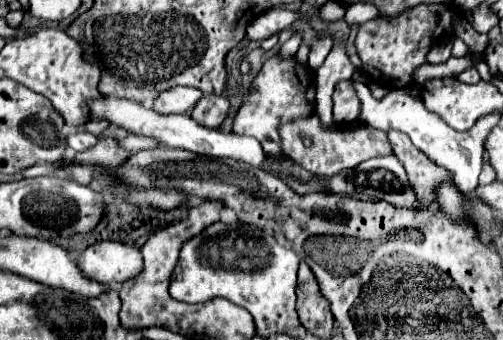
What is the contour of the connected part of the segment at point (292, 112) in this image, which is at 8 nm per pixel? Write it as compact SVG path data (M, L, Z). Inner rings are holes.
M276 53L276 55L272 55L272 57L264 63L264 67L260 69L260 73L258 73L256 79L252 81L250 89L244 93L242 105L240 105L240 109L236 111L234 121L232 121L232 133L236 133L236 135L250 135L250 137L258 139L260 145L262 145L262 149L264 149L264 153L266 153L268 157L272 157L274 161L290 161L290 163L294 163L290 157L286 157L286 155L282 153L280 125L290 123L290 121L294 121L294 119L310 117L310 115L314 113L314 109L316 109L316 73L314 73L314 69L310 69L308 65L298 63L296 55L292 55L292 57L280 57L280 53Z

